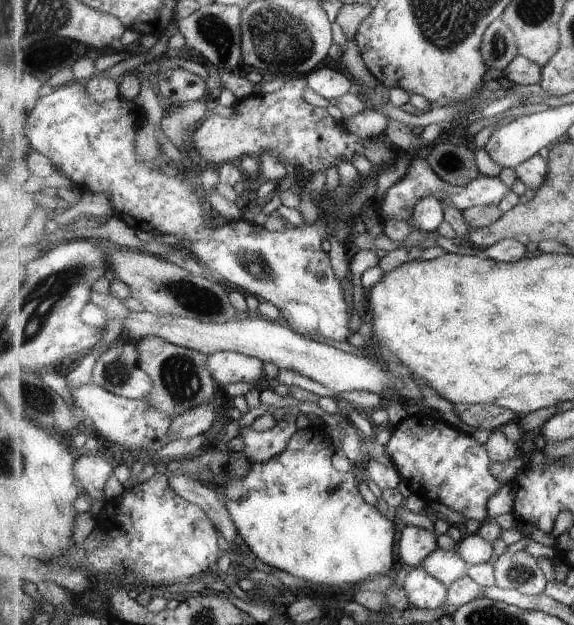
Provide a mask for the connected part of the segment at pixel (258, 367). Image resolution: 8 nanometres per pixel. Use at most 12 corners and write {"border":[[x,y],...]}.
{"border":[[236,351],[212,353],[207,369],[224,384],[255,385],[263,360]]}

